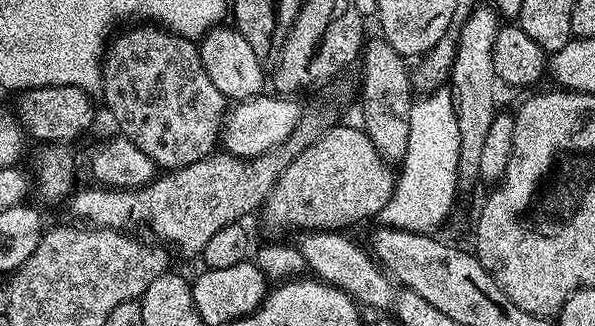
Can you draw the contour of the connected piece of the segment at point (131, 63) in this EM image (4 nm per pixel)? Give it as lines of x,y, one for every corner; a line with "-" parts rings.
134,24
126,29
130,28
105,47
100,97
114,113
122,129
119,130
121,137
132,140
142,152
148,152
155,167
173,172
188,164
196,164
201,158
215,153
219,145
222,124
228,113
228,99
216,84
212,84
208,72
204,72
197,41
181,38
179,34
171,34
154,24

